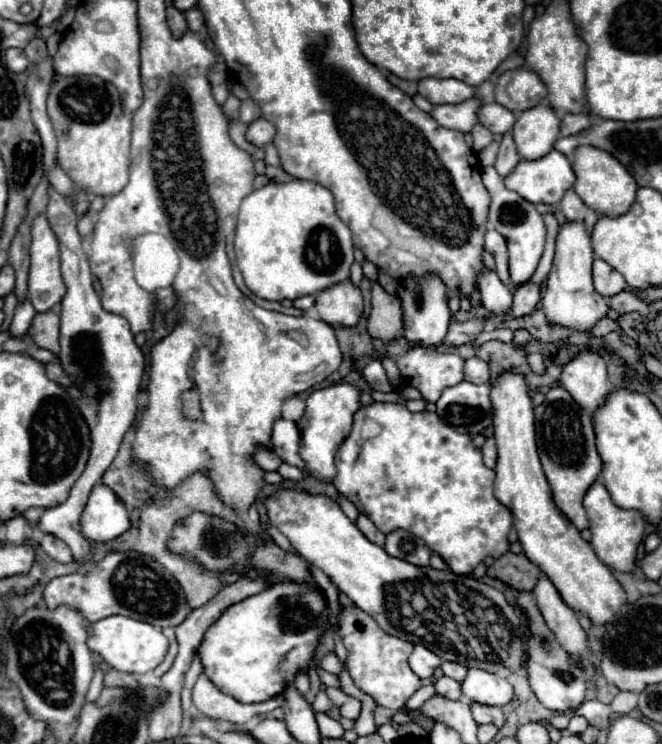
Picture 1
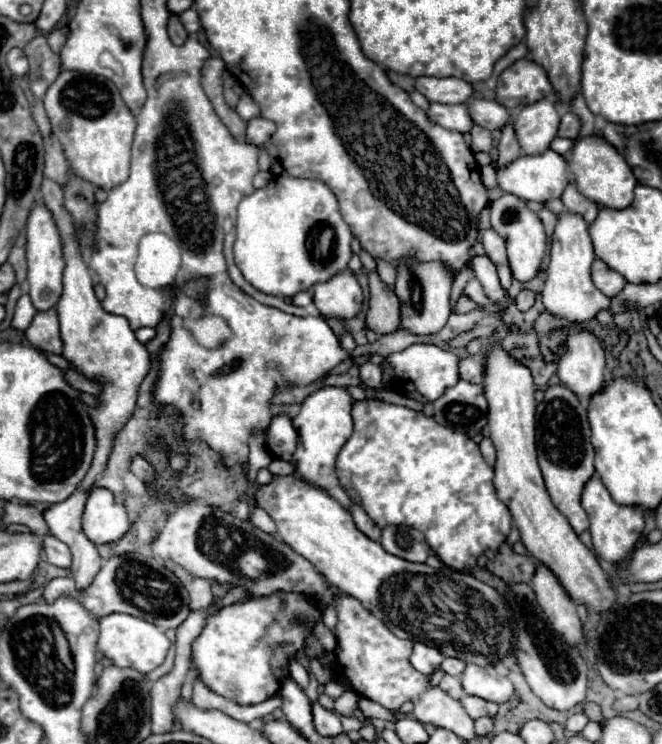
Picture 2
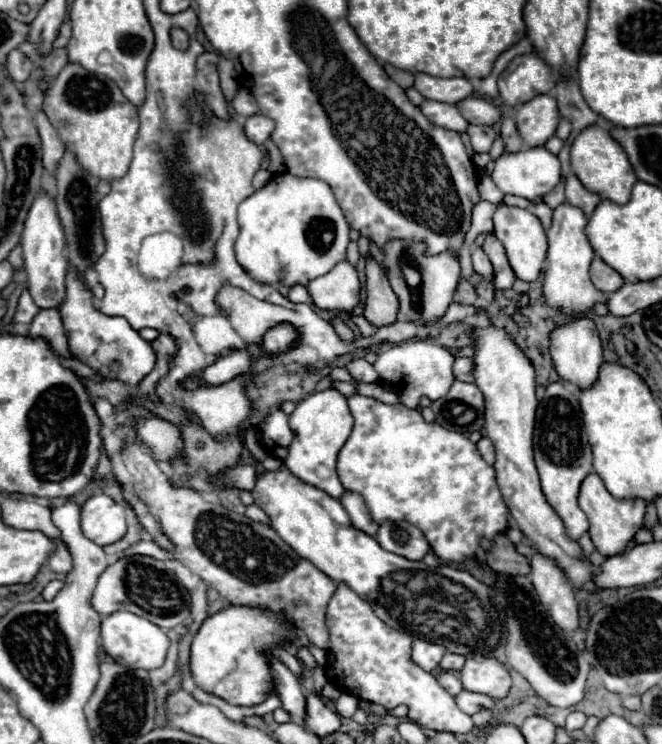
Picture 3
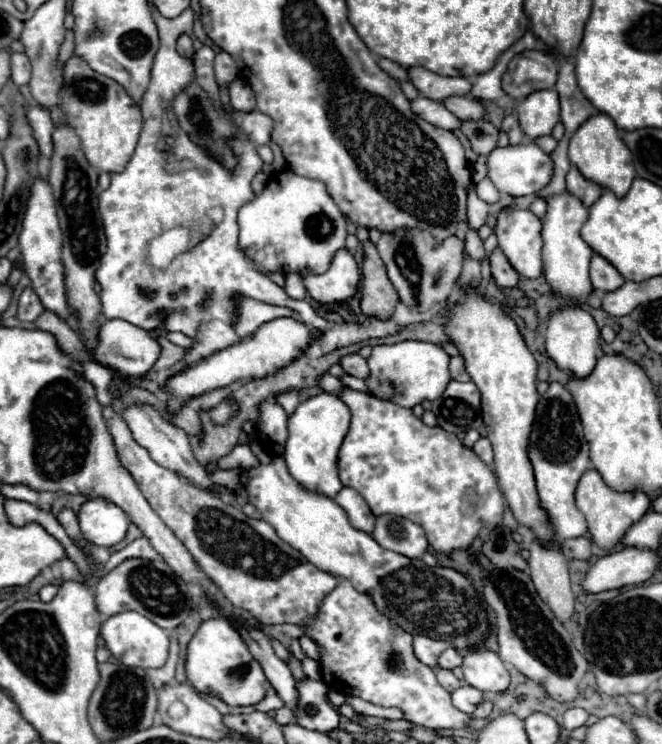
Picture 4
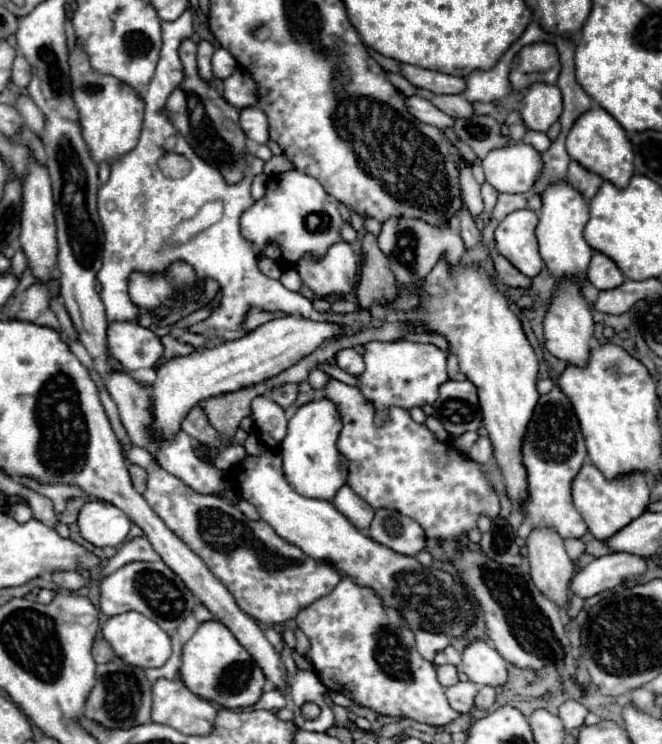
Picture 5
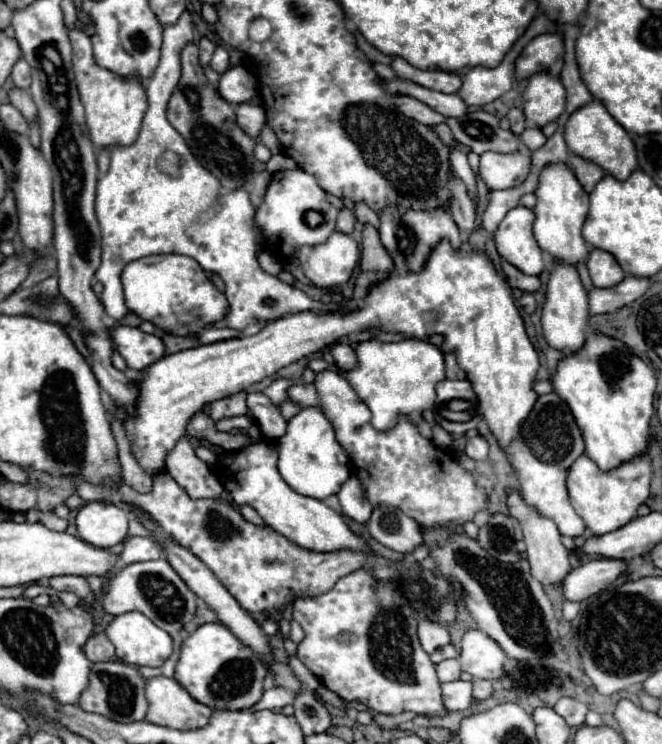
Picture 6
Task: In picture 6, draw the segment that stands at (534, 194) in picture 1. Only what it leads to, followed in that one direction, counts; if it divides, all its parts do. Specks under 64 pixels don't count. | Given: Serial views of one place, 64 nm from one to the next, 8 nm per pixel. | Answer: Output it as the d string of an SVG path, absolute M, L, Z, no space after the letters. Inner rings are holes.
M526 148L514 154L486 152L480 156L480 176L490 190L506 190L520 186L532 168L532 152Z

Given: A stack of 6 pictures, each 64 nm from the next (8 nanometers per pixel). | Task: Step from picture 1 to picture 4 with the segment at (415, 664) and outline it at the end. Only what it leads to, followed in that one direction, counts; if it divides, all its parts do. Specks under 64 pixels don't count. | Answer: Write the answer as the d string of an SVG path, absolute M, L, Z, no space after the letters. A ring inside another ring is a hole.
M414 636L414 656L434 668L438 664L438 656L448 648L448 642L444 640L432 640L432 638L426 638L426 636Z

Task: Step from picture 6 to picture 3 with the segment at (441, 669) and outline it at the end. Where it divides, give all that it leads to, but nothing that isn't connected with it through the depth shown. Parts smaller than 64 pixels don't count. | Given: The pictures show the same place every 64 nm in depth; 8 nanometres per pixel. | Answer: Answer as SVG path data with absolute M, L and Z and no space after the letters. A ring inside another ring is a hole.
M442 672L438 674L438 682L452 694L452 696L458 696L462 692L462 682L452 674L452 672Z

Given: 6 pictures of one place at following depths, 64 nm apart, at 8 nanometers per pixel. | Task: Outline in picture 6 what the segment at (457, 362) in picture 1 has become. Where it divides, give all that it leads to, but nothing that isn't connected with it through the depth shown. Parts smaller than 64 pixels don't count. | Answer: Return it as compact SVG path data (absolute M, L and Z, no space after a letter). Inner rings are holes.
M402 340L402 342L360 342L356 348L358 368L344 372L344 378L352 384L356 394L368 404L372 412L372 426L376 430L388 430L398 422L398 414L406 414L414 424L418 416L434 406L434 386L444 376L444 354L430 342Z

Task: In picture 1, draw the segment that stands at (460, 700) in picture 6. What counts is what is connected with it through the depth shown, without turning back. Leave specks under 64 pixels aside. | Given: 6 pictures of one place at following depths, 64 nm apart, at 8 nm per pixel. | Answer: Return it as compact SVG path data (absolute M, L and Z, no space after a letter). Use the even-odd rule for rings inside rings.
M472 702L472 714L478 724L494 724L496 728L502 728L506 724L506 716L498 706L482 706Z

